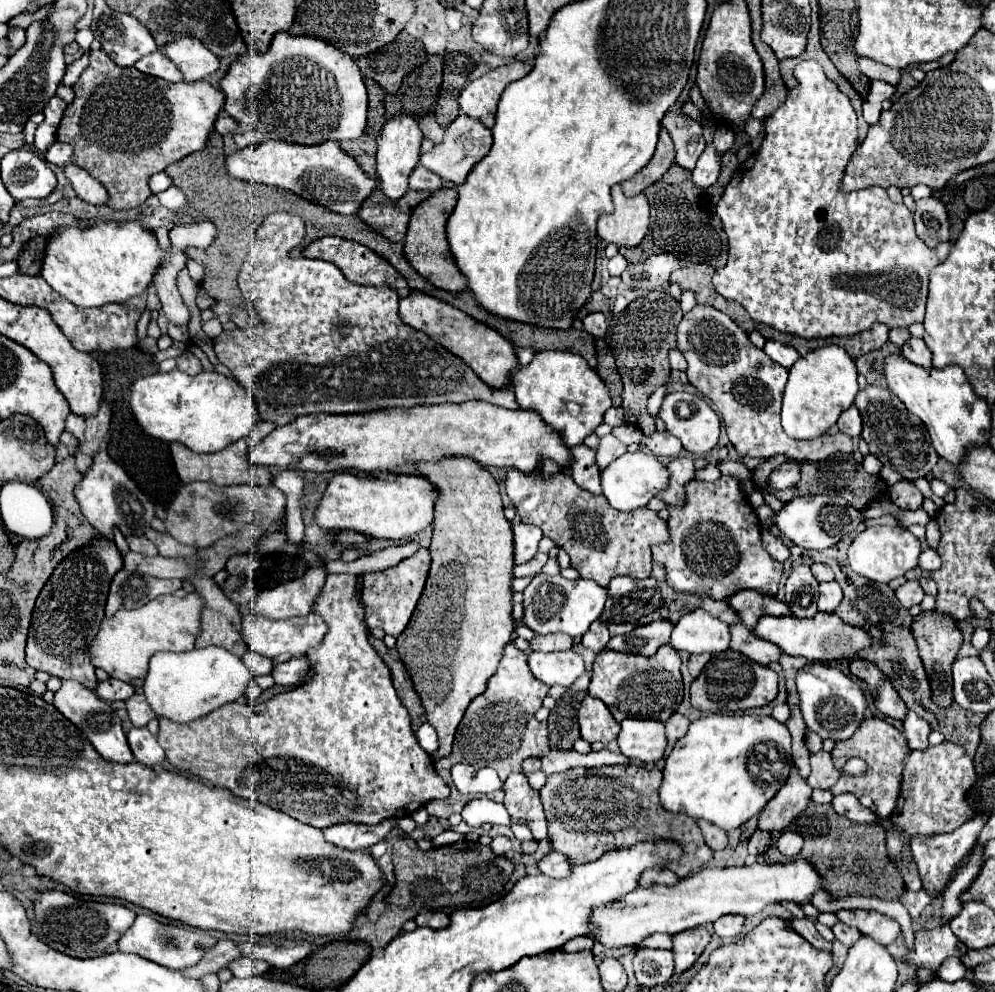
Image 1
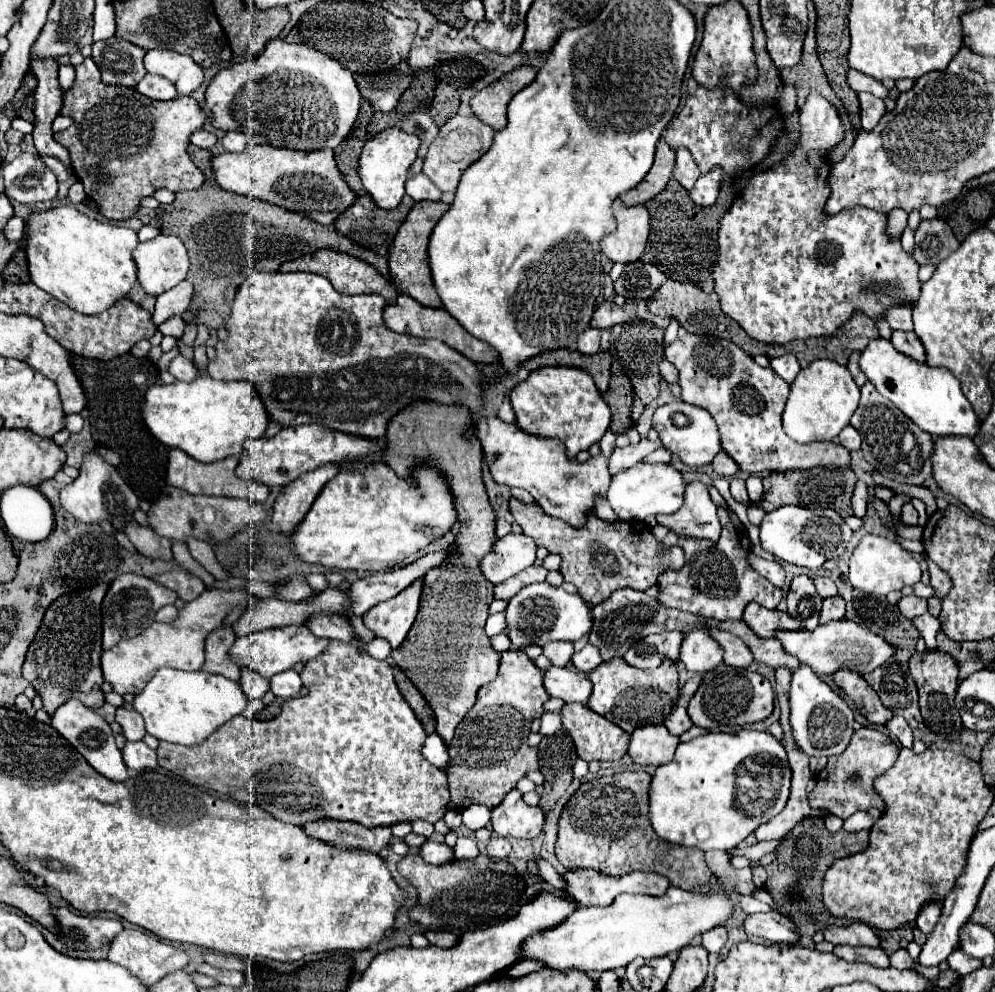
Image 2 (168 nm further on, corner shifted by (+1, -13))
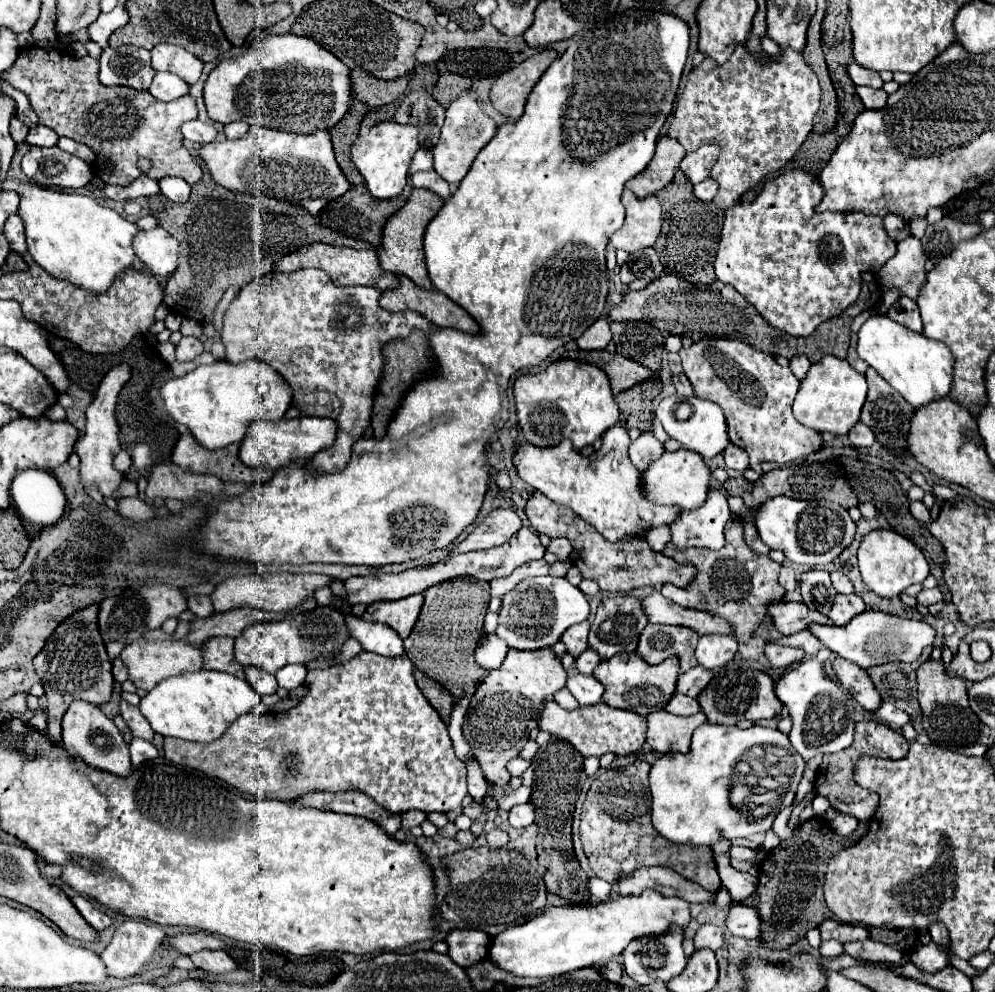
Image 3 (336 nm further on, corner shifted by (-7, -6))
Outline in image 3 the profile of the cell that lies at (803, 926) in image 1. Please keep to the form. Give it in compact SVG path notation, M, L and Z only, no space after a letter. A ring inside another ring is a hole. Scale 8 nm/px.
M733 904L729 908L725 922L727 922L729 932L735 936L759 938L759 934L761 934L761 922L759 922L759 914L755 912L755 908Z

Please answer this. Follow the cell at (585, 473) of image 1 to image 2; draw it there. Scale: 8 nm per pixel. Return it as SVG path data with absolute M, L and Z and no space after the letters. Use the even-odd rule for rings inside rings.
M599 497L597 499L597 503L595 503L595 507L593 507L593 513L599 517L599 519L605 519L605 521L617 521L617 515L613 513L613 509L611 509L611 505L607 503L607 499L603 499L603 497Z

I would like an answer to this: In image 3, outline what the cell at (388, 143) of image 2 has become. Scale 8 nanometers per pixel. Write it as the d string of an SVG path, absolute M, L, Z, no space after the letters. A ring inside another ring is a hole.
M393 120L381 122L373 126L367 134L357 136L357 140L351 146L351 160L361 172L367 190L375 198L391 198L399 196L401 190L407 184L407 170L413 160L413 154L419 150L419 140L417 140L417 128L415 126L403 126L395 124Z

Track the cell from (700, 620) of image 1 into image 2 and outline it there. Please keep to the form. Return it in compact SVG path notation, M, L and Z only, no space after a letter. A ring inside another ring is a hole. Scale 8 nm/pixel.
M695 629L683 637L679 663L683 663L689 671L707 673L721 661L723 661L723 649L703 629Z

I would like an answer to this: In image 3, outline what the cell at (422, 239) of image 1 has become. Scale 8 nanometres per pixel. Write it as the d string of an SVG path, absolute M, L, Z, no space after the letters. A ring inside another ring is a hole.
M415 188L409 196L409 200L405 202L405 206L401 210L395 212L395 216L391 216L391 220L387 220L387 224L383 226L383 240L381 246L377 248L377 256L381 266L387 272L393 274L405 274L409 276L417 286L421 288L433 288L427 268L425 268L425 254L423 254L423 234L427 224L435 218L435 214L439 212L439 208L443 206L443 200L433 194L431 190L423 190L423 188Z

